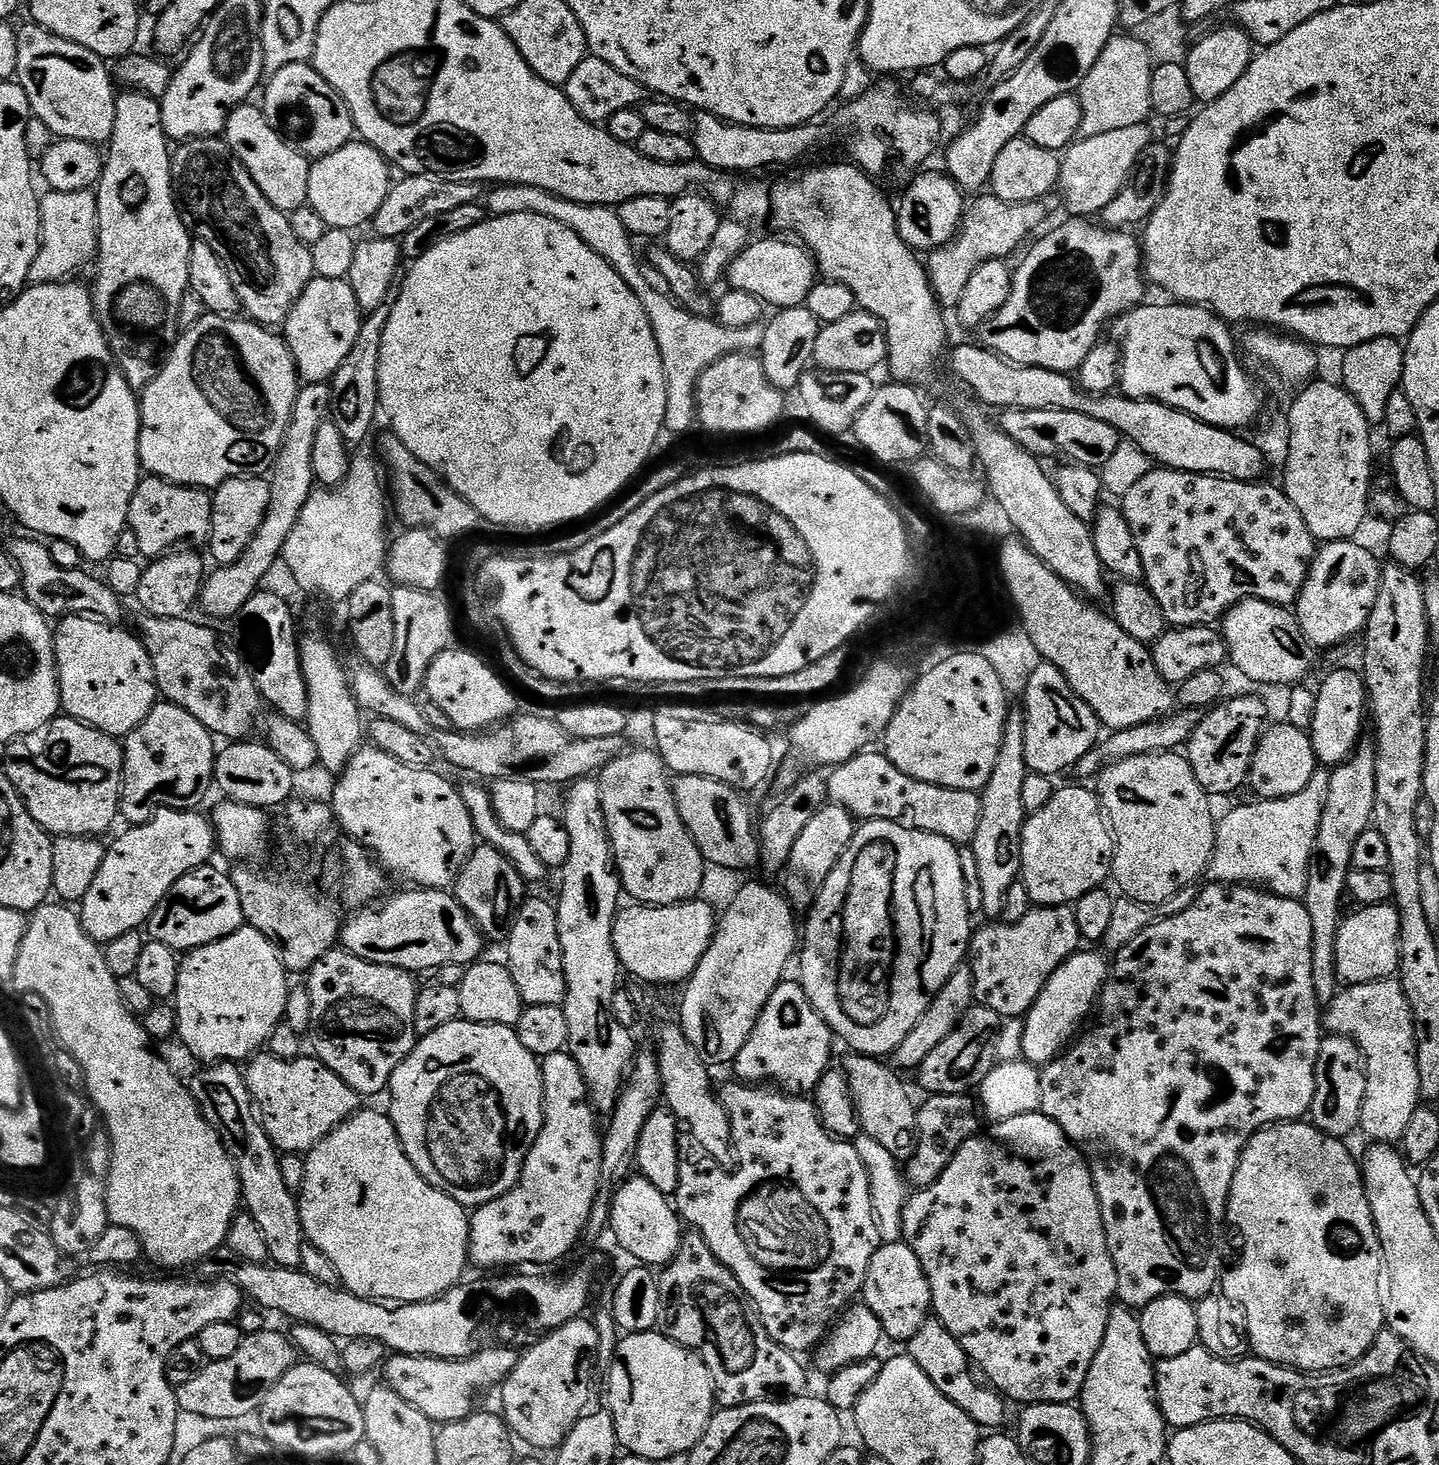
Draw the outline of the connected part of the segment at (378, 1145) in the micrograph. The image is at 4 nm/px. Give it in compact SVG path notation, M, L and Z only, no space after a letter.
M357 1111L348 1117L339 1128L331 1132L325 1140L321 1140L311 1152L307 1153L304 1161L304 1184L298 1190L300 1201L300 1217L307 1243L313 1244L330 1262L334 1262L334 1270L338 1270L341 1285L355 1296L361 1296L367 1300L379 1300L381 1302L395 1302L396 1304L417 1304L423 1300L433 1300L436 1296L456 1287L465 1279L464 1267L469 1267L468 1255L468 1225L470 1223L469 1209L463 1204L450 1198L442 1189L434 1187L410 1162L405 1154L402 1142L396 1133L396 1127L387 1115L380 1112Z

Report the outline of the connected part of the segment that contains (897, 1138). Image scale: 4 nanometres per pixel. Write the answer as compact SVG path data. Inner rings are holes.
M872 1056L850 1057L848 1068L846 1067L848 1089L852 1092L852 1102L856 1106L859 1127L867 1135L885 1144L887 1148L908 1150L916 1142L918 1104L917 1101L912 1101L907 1086L895 1076L897 1073L887 1063L885 1064Z

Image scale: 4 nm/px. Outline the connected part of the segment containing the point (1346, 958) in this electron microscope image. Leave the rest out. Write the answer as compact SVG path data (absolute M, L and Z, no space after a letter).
M1395 903L1360 906L1340 921L1336 935L1336 974L1345 985L1365 984L1397 975L1400 967L1400 919Z

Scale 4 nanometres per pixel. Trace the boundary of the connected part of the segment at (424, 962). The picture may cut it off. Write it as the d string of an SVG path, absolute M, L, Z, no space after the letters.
M417 887L416 892L400 892L392 896L384 905L372 902L356 910L349 920L342 924L339 943L343 951L352 956L362 958L371 964L385 964L391 968L401 968L413 974L431 973L438 966L455 966L455 964L471 965L481 959L480 936L481 929L468 911L457 902L451 891L440 888Z

